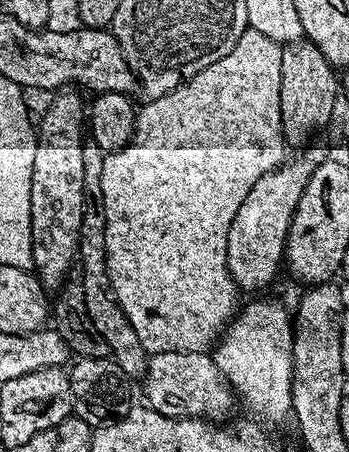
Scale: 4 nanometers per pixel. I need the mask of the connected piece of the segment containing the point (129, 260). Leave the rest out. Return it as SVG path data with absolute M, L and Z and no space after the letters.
M248 28L237 39L233 51L217 63L209 63L205 71L193 75L173 91L160 97L152 97L147 106L138 110L135 119L135 134L124 149L117 149L106 154L102 168L101 186L105 199L105 251L107 252L107 272L112 281L113 293L121 305L122 311L133 325L138 338L143 341L148 354L165 351L189 351L190 353L208 352L216 344L221 330L234 318L240 308L241 290L230 275L227 265L226 245L229 239L230 224L245 202L245 197L253 190L253 185L262 176L273 172L285 161L283 128L281 127L281 59L284 46L278 41L261 35L261 31Z

